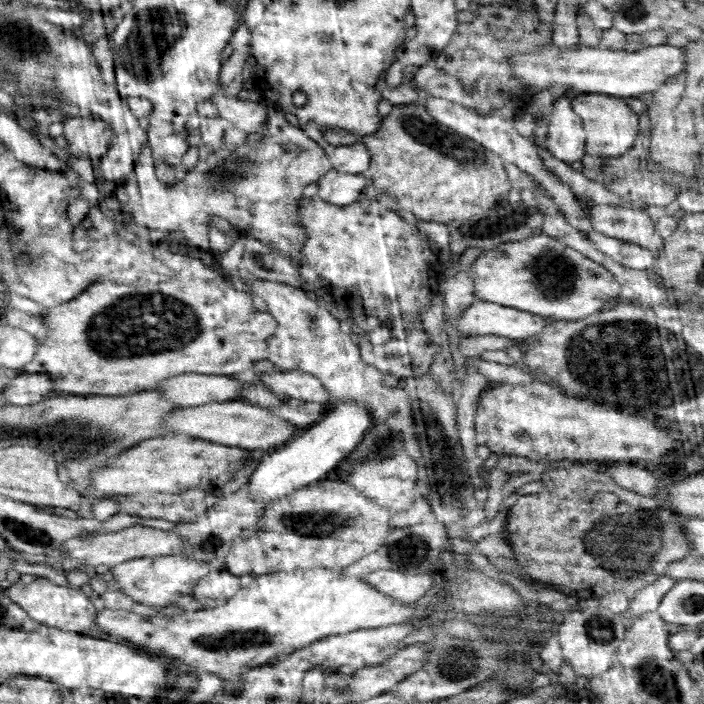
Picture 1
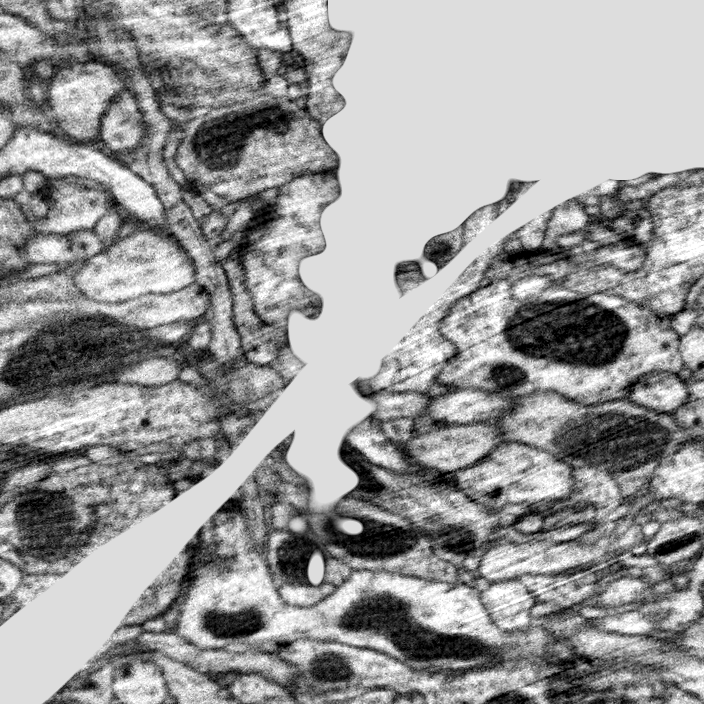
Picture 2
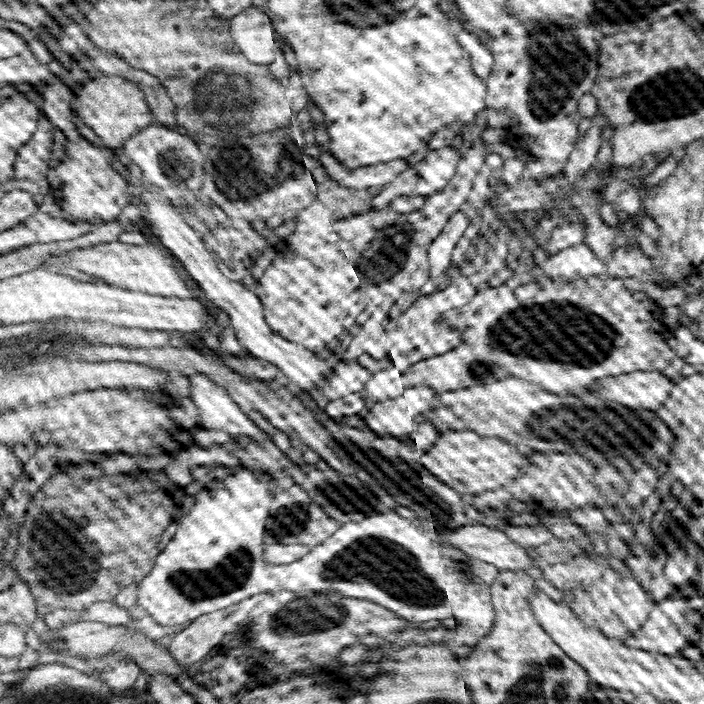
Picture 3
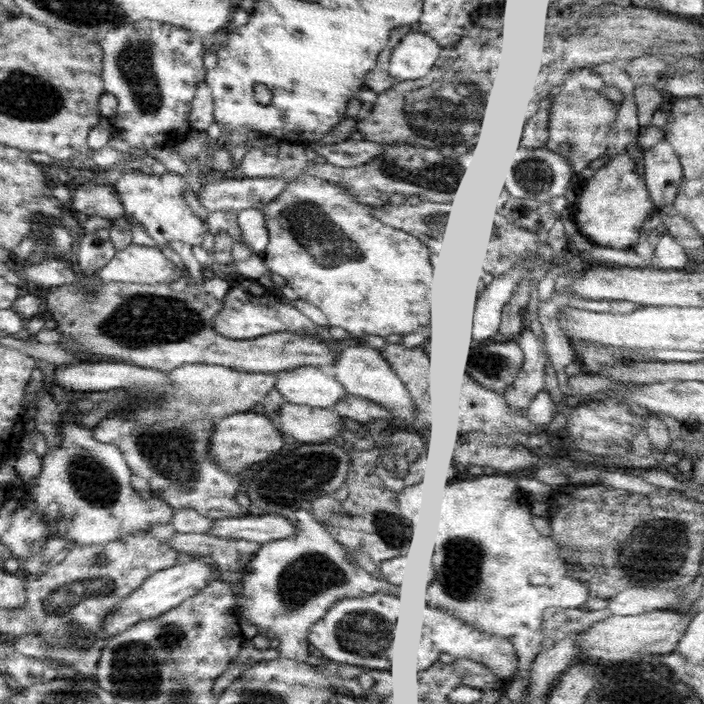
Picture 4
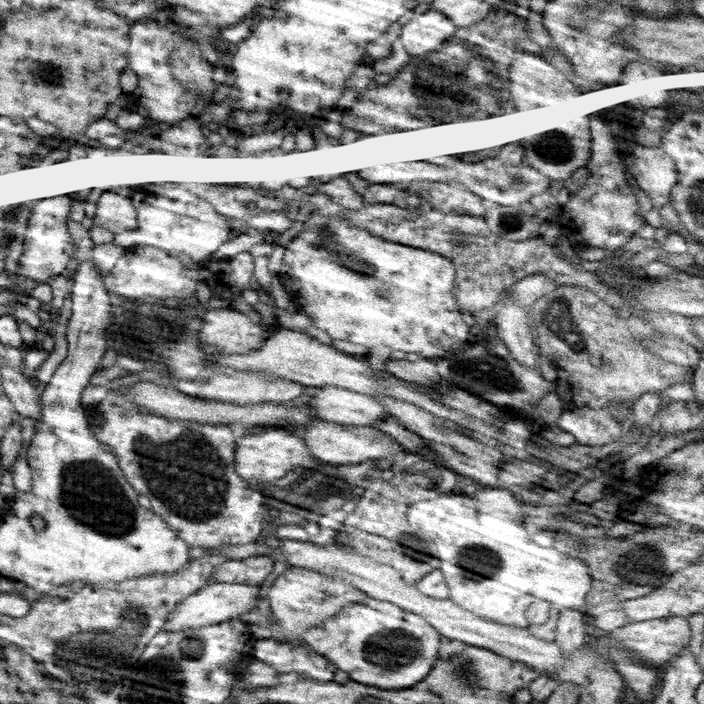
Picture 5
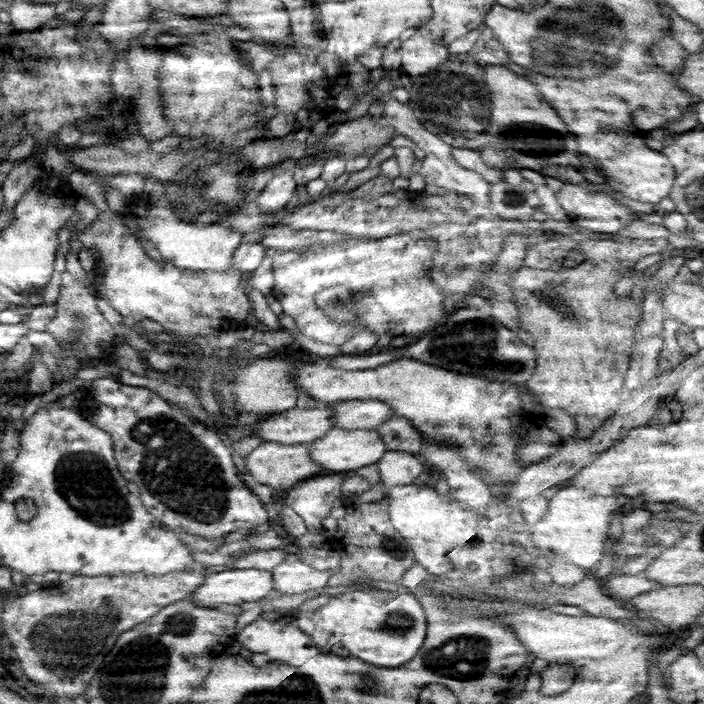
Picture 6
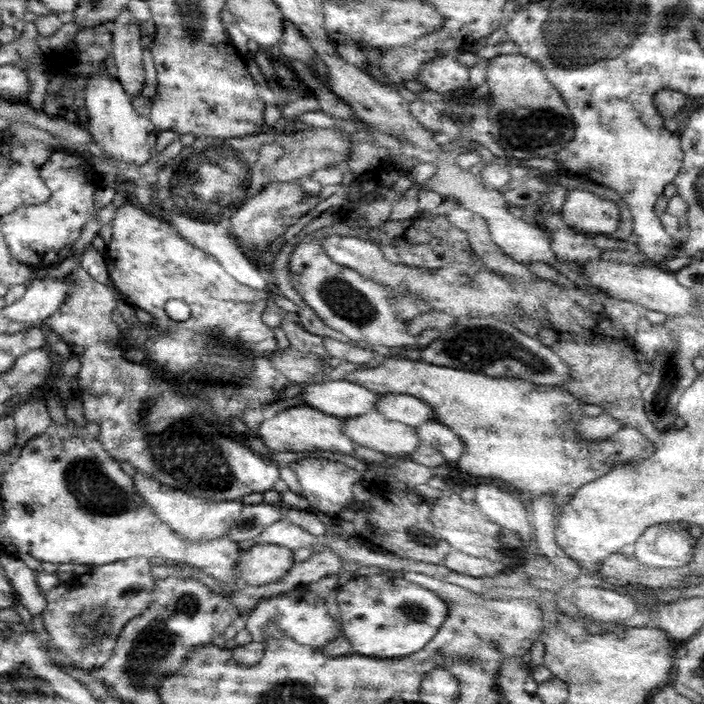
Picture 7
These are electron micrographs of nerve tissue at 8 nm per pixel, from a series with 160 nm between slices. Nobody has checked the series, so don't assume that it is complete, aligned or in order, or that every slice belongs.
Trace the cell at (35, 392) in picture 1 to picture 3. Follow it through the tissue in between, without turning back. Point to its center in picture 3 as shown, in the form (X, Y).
(647, 391)

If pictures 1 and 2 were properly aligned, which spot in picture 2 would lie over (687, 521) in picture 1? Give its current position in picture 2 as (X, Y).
(1, 503)

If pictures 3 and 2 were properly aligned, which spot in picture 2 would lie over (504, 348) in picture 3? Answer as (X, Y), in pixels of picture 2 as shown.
(520, 350)

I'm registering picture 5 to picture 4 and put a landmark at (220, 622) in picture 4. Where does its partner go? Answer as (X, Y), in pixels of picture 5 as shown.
(235, 650)

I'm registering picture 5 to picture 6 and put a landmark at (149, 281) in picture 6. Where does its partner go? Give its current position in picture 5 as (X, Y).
(162, 267)

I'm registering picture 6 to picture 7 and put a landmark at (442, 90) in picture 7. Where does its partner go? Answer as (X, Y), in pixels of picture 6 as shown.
(427, 80)

